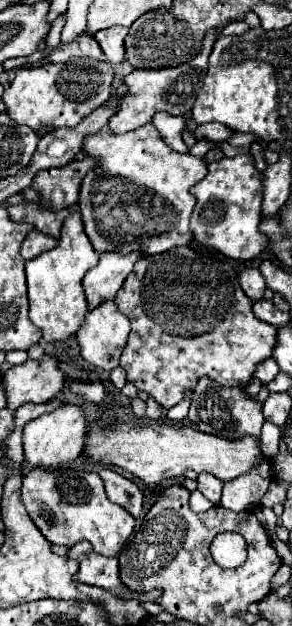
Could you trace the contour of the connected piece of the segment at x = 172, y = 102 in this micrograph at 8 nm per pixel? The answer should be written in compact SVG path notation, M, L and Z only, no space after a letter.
M215 30L215 34L209 34L207 42L203 42L201 54L197 58L193 58L191 62L185 62L185 66L177 66L171 70L133 70L131 74L127 74L123 78L127 92L121 96L121 106L117 108L117 114L113 114L109 120L111 134L123 134L123 132L135 130L135 128L151 122L155 112L161 112L161 110L169 112L171 116L181 116L181 114L189 112L201 90L201 82L207 76L207 58L211 54L217 34L219 34L217 30Z

